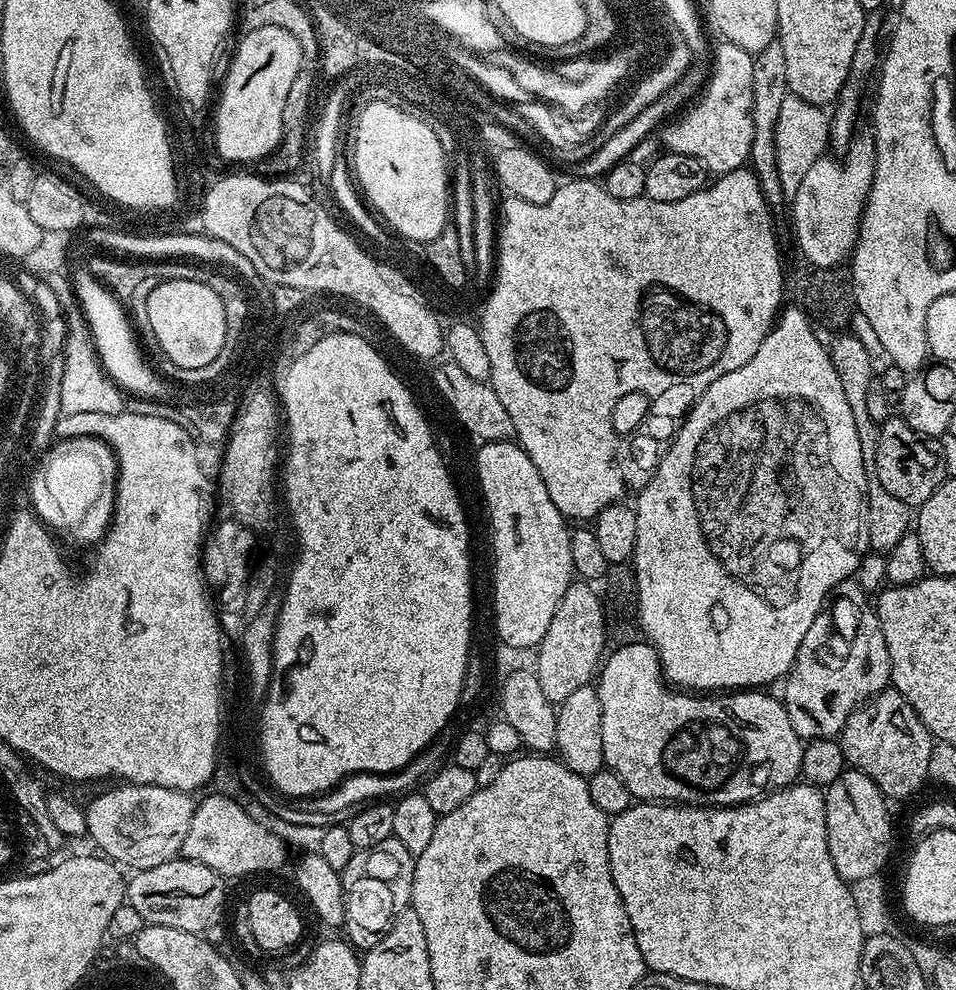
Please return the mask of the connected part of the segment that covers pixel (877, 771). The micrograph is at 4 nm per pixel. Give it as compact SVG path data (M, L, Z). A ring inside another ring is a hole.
M884 689L874 698L871 706L856 709L847 719L838 739L845 763L870 777L887 799L906 798L929 779L934 738L910 702L896 689Z

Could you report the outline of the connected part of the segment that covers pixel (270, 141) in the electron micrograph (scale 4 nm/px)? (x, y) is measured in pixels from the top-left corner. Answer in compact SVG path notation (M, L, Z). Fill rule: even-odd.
M266 26L243 33L240 45L232 56L232 65L222 77L224 86L220 108L220 141L215 145L221 161L253 160L259 162L280 147L282 106L286 94L296 81L300 66L298 38L285 28Z

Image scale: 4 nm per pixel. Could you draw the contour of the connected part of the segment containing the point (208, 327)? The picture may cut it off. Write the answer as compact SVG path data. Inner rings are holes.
M164 280L150 290L150 298L146 302L146 310L150 313L150 330L158 337L162 350L166 350L166 358L170 362L188 370L205 370L210 362L221 353L222 344L226 342L226 310L224 299L210 286L198 281Z

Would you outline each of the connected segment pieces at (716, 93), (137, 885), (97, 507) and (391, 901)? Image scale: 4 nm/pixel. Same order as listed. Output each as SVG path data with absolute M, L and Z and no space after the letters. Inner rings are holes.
M720 42L716 48L716 61L712 64L712 77L711 74L707 77L698 99L680 116L685 115L681 120L676 118L672 120L673 124L668 122L663 125L664 133L660 140L667 151L698 158L698 162L702 162L702 166L712 174L732 172L749 163L750 146L754 142L752 58L753 53Z
M167 860L162 866L141 868L133 876L136 877L126 884L126 902L142 914L145 925L157 924L200 934L224 904L225 877L197 860Z
M71 436L68 440L56 440L57 453L52 459L48 480L45 477L35 478L36 495L32 506L40 513L40 519L53 533L65 536L76 544L95 546L103 540L112 523L112 512L116 508L116 455L105 440L96 436Z
M395 838L378 842L378 846L361 848L353 854L350 862L346 862L340 877L344 887L345 921L342 928L348 931L346 936L353 948L373 948L411 905L415 869L414 853L406 850L406 846Z

